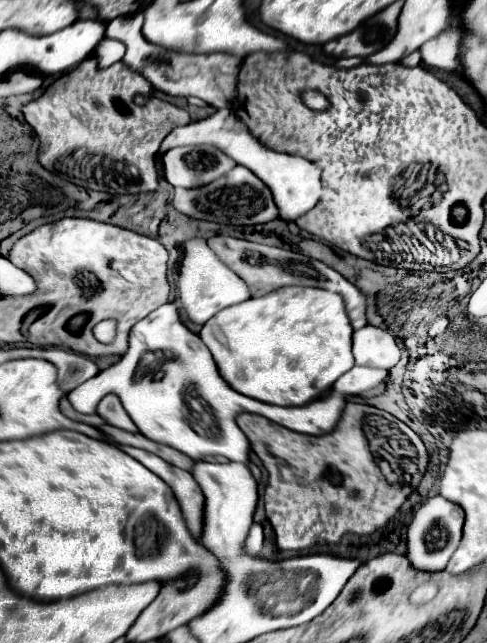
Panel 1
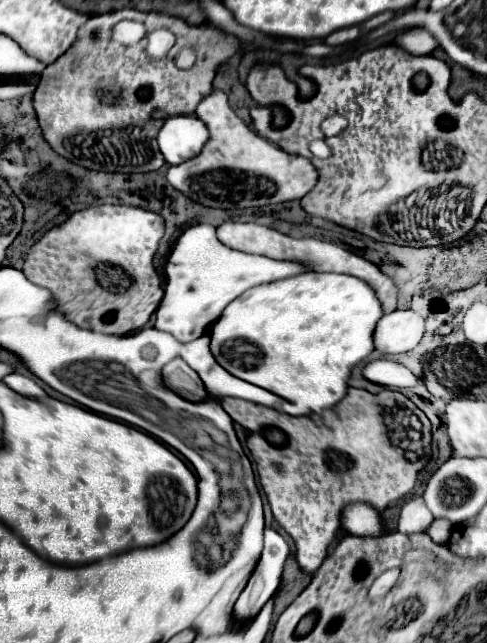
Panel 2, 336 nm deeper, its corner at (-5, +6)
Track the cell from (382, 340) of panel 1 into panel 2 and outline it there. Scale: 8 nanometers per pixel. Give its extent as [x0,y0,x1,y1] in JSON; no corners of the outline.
[372,311,424,355]

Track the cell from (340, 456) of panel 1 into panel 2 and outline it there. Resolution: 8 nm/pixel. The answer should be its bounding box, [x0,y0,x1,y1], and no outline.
[222,387,424,573]

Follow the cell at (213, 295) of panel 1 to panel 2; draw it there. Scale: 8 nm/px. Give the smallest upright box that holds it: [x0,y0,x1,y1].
[154,225,302,343]

